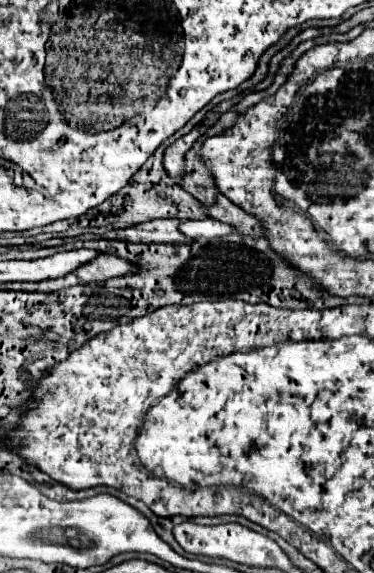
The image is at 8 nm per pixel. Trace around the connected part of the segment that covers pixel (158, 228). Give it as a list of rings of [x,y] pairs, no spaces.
[[[154,219],[122,229],[120,239],[128,243],[184,243],[188,237],[178,231],[178,225],[178,219]]]

